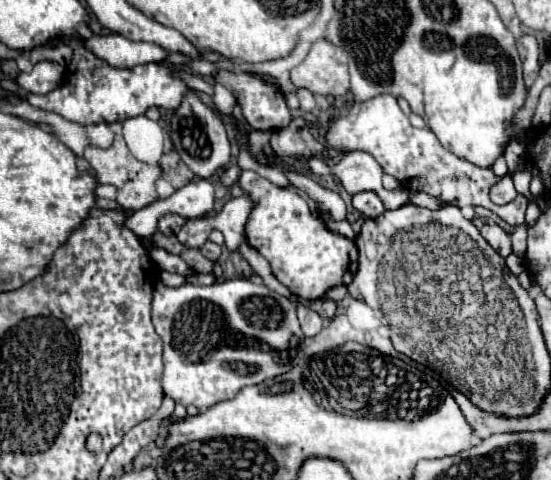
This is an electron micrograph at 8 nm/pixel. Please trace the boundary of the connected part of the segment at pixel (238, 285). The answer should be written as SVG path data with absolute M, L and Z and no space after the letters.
M245 276L213 286L183 284L177 288L165 286L159 278L153 288L151 318L155 332L163 340L163 392L175 402L183 406L193 404L199 410L209 408L221 400L231 400L245 386L259 384L289 372L297 364L299 342L305 338L297 322L295 304L265 286L253 284Z

